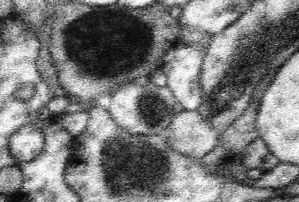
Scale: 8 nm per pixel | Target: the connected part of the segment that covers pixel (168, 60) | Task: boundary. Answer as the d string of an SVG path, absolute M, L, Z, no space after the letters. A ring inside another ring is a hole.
M177 42L162 57L160 69L165 75L165 85L172 91L177 108L198 111L202 93L199 73L204 60L203 46Z

